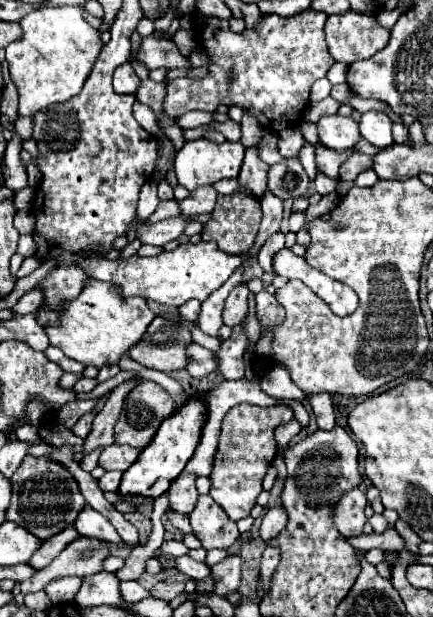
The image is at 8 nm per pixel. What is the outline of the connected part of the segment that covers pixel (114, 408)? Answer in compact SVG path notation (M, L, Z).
M128 381L128 383L120 383L108 403L104 405L104 409L96 415L94 423L92 423L92 431L88 433L88 437L84 439L84 445L82 445L82 453L88 455L92 453L94 449L104 449L108 447L110 443L114 443L114 425L118 421L118 413L122 409L122 401L124 397L128 395L128 391L134 387L136 383L134 381Z

